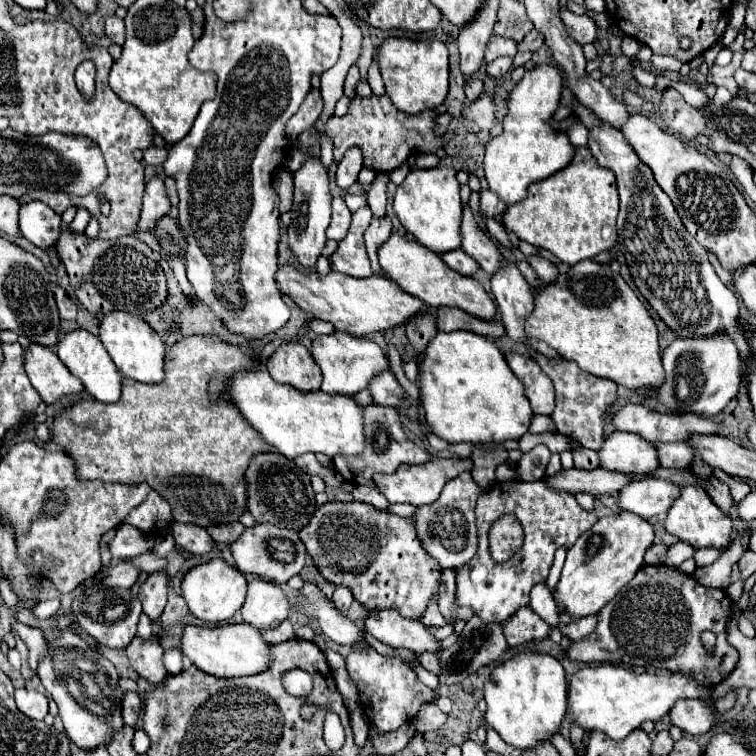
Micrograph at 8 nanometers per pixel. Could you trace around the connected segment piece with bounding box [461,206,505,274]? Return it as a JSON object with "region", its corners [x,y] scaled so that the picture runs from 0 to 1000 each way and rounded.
{"region":[[[612,272],[612,296],[610,296],[610,310],[612,320],[610,328],[626,339],[636,354],[647,362],[655,362],[663,354],[663,347],[668,344],[665,336],[657,331],[657,325],[636,307],[626,280],[620,272]]]}

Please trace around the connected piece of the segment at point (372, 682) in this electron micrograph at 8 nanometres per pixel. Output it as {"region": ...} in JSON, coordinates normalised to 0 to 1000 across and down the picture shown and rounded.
{"region":[[[493,857],[467,860],[459,870],[459,889],[475,910],[480,937],[491,937],[491,944],[483,944],[488,958],[493,958],[504,968],[525,966],[528,960],[546,952],[560,931],[575,926],[575,915],[567,907],[562,907],[541,881],[536,881],[528,870],[504,868]]]}

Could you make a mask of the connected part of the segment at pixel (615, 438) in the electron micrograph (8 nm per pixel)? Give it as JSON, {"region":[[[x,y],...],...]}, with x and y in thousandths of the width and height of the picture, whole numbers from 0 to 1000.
{"region":[[[835,571],[806,574],[792,595],[792,606],[795,619],[827,627],[861,627],[872,619],[866,587]]]}

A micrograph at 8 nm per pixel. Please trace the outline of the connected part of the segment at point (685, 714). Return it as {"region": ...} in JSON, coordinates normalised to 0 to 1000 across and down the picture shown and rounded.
{"region":[[[930,926],[898,929],[898,934],[893,934],[893,939],[888,939],[885,947],[893,960],[898,960],[906,971],[914,971],[914,974],[935,971],[948,958],[946,934]]]}

